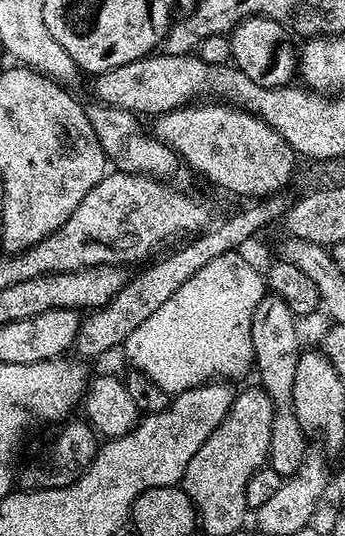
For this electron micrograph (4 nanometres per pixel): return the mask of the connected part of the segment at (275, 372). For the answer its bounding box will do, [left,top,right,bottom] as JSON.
[252,295,308,479]

